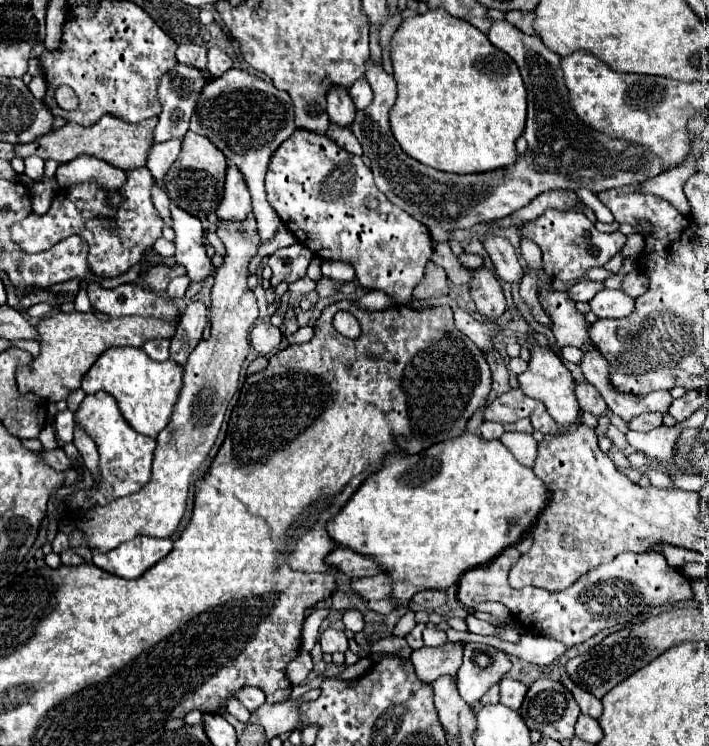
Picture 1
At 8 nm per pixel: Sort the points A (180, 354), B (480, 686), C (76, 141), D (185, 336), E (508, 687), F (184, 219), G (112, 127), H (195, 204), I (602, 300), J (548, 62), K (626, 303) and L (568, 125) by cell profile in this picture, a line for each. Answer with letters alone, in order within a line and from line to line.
A D
B
C G
E
F
H
I K
J L

